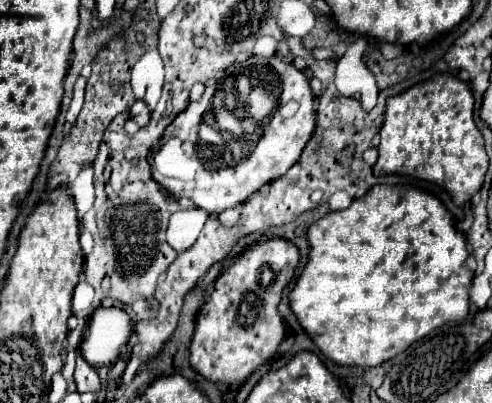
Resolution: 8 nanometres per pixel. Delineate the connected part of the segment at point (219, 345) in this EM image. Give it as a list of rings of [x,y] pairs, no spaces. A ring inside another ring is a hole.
[[[284,238],[264,240],[244,250],[242,256],[216,280],[212,300],[198,312],[190,346],[190,366],[198,374],[214,384],[244,384],[252,372],[276,354],[284,338],[284,322],[278,314],[278,302],[294,276],[298,260],[298,248],[292,242]]]

